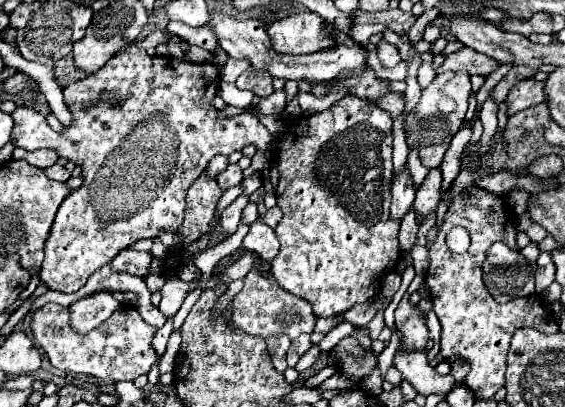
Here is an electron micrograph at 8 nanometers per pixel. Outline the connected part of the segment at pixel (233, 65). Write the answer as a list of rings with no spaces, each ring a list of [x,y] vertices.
[[[228,58],[228,62],[222,66],[220,70],[220,78],[226,82],[234,82],[246,68],[250,68],[250,60],[248,58]]]

